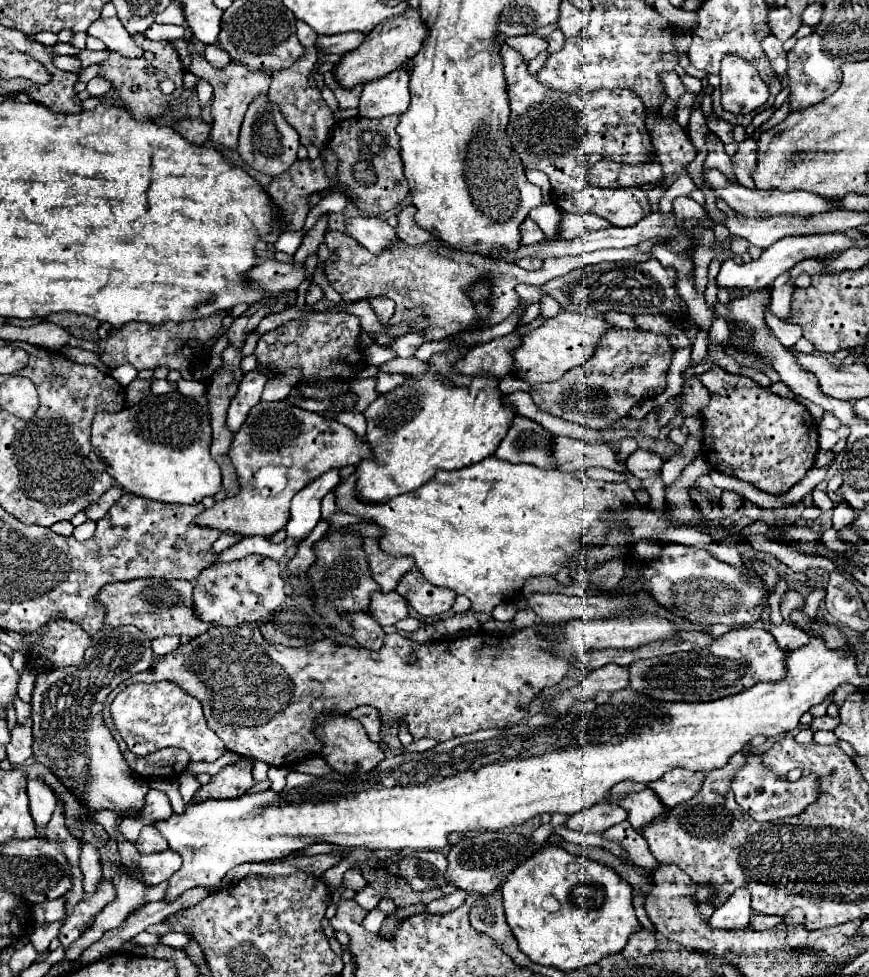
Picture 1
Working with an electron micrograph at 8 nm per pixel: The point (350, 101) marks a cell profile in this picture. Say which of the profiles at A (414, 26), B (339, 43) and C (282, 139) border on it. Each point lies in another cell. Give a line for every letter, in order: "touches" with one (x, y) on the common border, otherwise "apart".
A: touches (343, 86)
B: apart
C: apart

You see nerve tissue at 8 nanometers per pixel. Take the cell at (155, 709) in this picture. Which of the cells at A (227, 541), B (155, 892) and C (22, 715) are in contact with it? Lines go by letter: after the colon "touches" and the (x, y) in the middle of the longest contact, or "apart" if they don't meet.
A: apart
B: apart
C: apart

